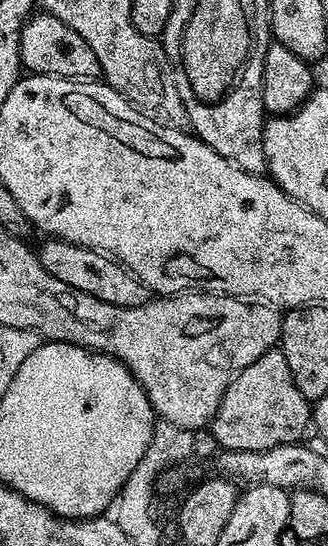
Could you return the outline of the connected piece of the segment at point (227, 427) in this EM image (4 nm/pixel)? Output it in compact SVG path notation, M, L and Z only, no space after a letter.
M281 348L269 350L260 356L260 360L256 360L252 364L248 364L248 368L244 368L244 372L237 374L232 380L232 384L228 384L228 392L224 392L224 400L220 400L220 408L216 412L214 421L210 423L209 433L214 433L214 438L219 442L222 450L239 450L240 452L256 452L263 450L272 450L277 446L292 446L303 441L302 438L306 434L306 429L312 426L312 406L311 403L300 392L300 388L296 388L296 380L292 380L292 368L288 368L288 360L284 356Z

